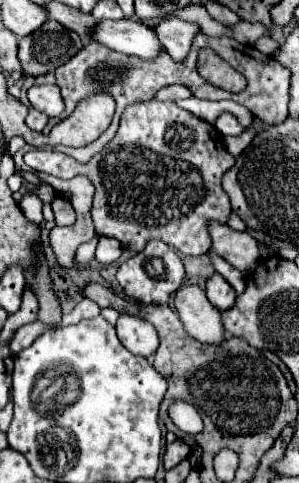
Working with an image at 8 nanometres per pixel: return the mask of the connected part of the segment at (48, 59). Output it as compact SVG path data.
M56 20L44 22L40 30L20 38L20 62L26 74L40 76L56 70L82 50L82 40Z

